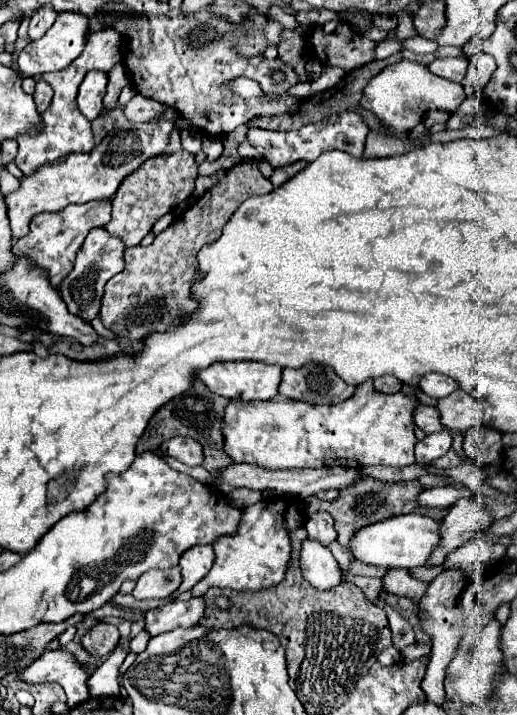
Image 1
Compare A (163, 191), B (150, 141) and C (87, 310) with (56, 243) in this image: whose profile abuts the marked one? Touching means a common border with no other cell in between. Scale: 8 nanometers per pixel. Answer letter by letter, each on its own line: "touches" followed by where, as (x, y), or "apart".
A: touches (111, 213)
B: touches (59, 211)
C: touches (77, 252)

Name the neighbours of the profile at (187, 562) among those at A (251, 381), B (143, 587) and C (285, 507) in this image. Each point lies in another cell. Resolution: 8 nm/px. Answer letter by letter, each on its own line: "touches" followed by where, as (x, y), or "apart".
A: apart
B: touches (181, 580)
C: touches (209, 568)

